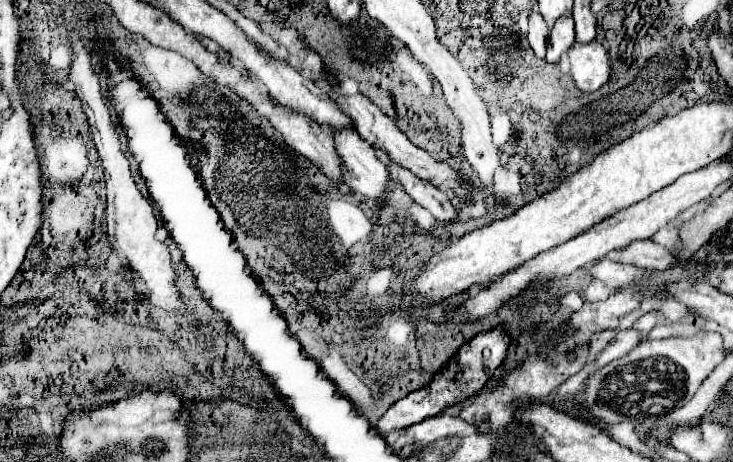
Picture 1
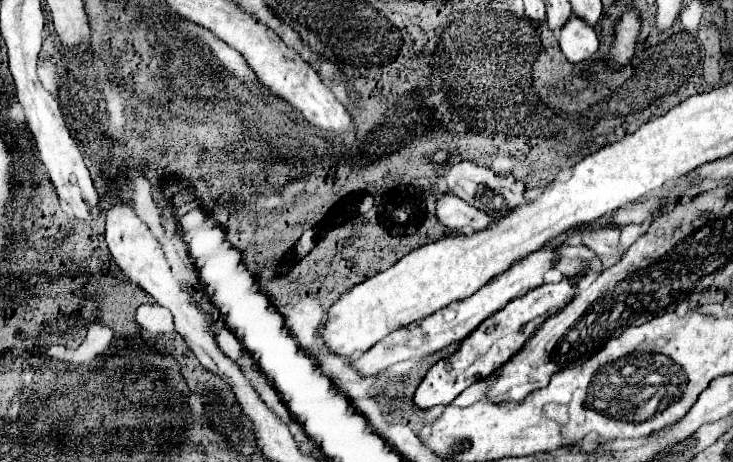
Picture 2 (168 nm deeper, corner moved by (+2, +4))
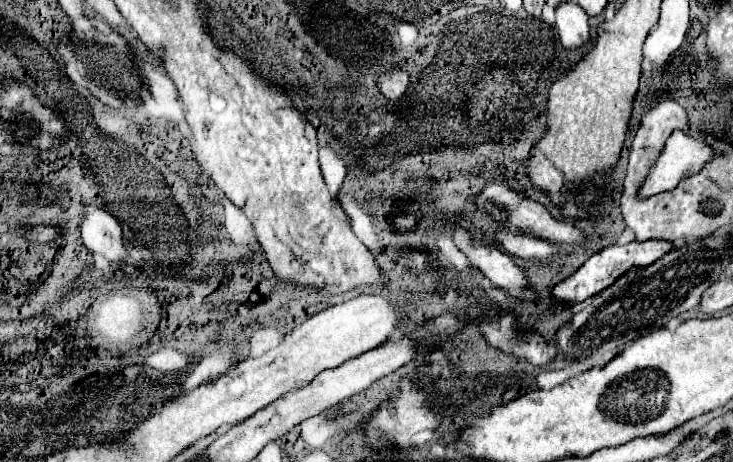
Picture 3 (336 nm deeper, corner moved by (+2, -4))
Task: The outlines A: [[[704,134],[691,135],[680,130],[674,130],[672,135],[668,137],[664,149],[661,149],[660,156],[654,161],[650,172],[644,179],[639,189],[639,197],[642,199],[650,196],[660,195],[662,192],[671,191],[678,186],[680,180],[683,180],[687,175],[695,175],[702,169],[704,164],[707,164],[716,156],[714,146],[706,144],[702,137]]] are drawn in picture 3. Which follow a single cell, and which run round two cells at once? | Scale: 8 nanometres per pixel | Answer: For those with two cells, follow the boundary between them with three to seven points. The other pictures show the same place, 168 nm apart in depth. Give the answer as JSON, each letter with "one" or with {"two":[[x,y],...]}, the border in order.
{"A":"one"}

